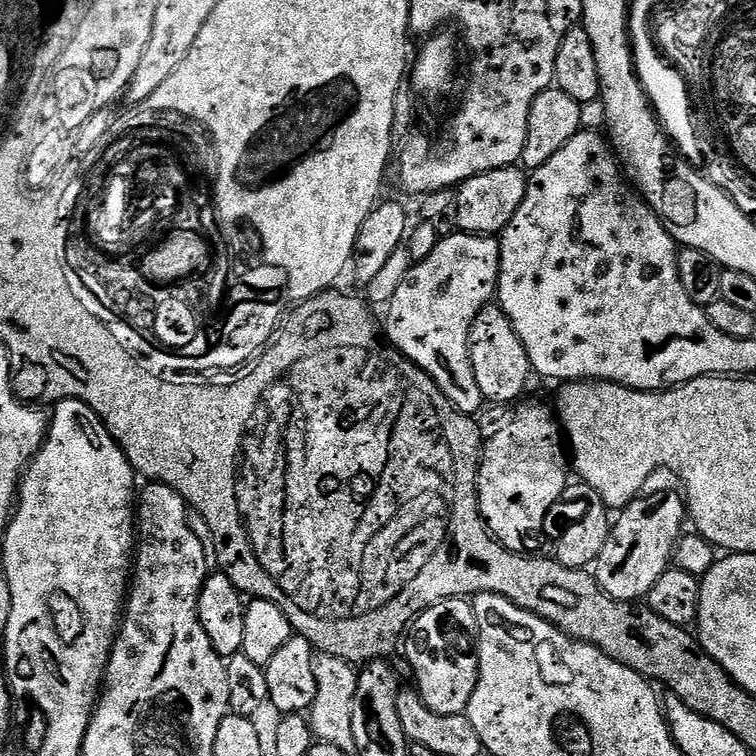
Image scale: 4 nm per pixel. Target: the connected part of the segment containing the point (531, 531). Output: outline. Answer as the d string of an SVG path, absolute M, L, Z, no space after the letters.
M521 403L516 413L493 434L485 439L480 453L480 470L476 478L476 491L480 498L480 517L484 525L502 547L520 556L535 557L544 548L544 523L552 507L564 496L570 476L570 460L562 443L562 429L554 419L551 407L544 404Z

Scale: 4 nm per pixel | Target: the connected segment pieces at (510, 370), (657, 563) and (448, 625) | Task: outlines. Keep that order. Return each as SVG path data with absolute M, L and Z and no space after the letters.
M499 303L487 304L474 318L468 339L468 353L474 370L474 382L478 382L478 390L482 390L489 405L508 404L511 400L521 399L519 396L528 384L532 364L528 361L526 346L522 346L510 318L506 318Z
M676 492L641 495L615 517L610 538L606 546L602 546L602 554L594 565L596 581L605 594L616 600L643 601L654 582L668 571L674 560L676 543L685 531L686 500Z
M467 599L443 600L412 621L402 640L402 652L416 675L415 687L424 705L434 714L467 713L468 703L474 694L480 676L480 657L476 655L476 619Z

